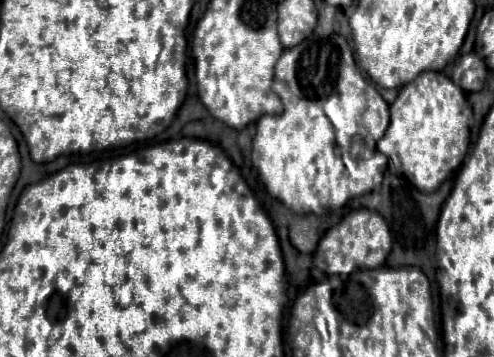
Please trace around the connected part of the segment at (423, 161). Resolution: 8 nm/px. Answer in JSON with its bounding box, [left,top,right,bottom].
[378,72,472,192]

